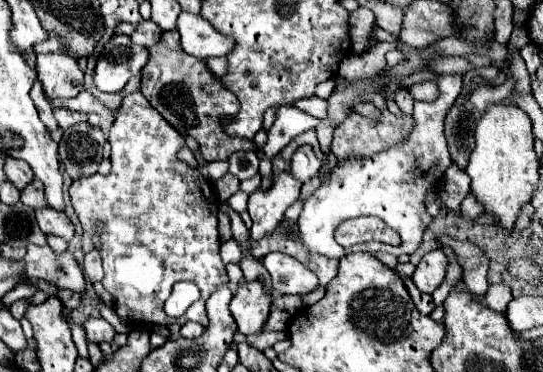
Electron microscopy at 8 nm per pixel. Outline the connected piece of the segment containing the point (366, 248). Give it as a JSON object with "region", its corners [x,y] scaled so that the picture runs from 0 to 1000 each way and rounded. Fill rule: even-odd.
{"region":[[[812,199],[805,215],[808,258],[801,274],[777,274],[764,269],[761,323],[764,339],[753,366],[716,403],[694,409],[676,425],[635,425],[621,435],[606,478],[562,538],[562,559],[551,581],[551,629],[554,651],[591,688],[632,694],[646,677],[713,677],[724,688],[735,683],[761,683],[779,640],[779,618],[794,602],[797,581],[783,565],[786,522],[801,516],[808,500],[820,457],[834,441],[823,382],[816,366],[816,323],[823,296],[834,285],[838,263],[849,242],[849,199]],[[661,581],[694,581],[713,608],[738,629],[735,661],[713,661],[702,651],[665,651],[643,667],[632,667],[617,651],[617,618],[632,591],[661,586]]]}

